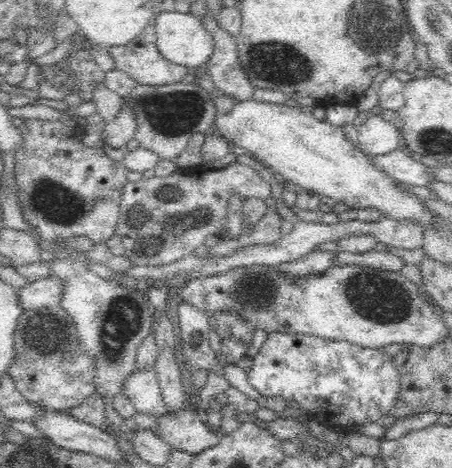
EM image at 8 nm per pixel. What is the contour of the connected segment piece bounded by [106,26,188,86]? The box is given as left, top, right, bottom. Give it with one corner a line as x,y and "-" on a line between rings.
147,26
132,42
106,49
115,69
124,71
138,85
160,86
188,82
186,67
172,64
160,54
155,28
152,26

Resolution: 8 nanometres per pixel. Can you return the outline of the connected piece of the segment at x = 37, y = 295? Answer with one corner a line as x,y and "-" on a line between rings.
57,276
36,280
25,288
17,290
22,312
40,310
60,305
63,283

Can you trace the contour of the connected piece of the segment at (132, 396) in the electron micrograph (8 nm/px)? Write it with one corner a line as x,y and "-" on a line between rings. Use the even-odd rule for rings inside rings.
155,366
152,369
136,367
123,384
123,394
140,414
159,416
169,414
162,400

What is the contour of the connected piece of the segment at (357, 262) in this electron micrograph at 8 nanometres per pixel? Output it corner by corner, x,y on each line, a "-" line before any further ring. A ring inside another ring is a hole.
372,250
364,254
340,252
336,256
336,265
340,267
344,267
345,265
362,266
376,270
384,270
385,272
392,272
394,274
400,274
402,268
406,266
403,260
390,253
390,250
385,252

